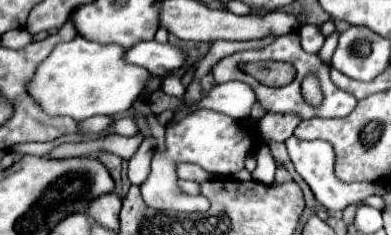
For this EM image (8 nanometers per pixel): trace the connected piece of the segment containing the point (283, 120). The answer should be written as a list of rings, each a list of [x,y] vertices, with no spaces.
[[[267,113],[259,121],[259,133],[265,143],[267,141],[287,141],[299,123],[301,123],[301,119],[295,119],[291,115]]]

